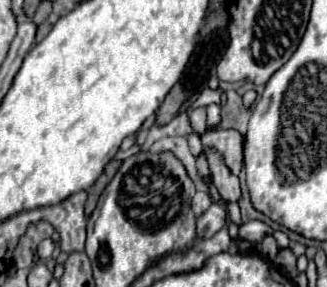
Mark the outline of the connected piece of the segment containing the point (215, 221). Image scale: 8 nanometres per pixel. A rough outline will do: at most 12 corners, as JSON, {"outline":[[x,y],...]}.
{"outline":[[211,204],[197,218],[197,236],[211,238],[225,226],[227,212]]}

